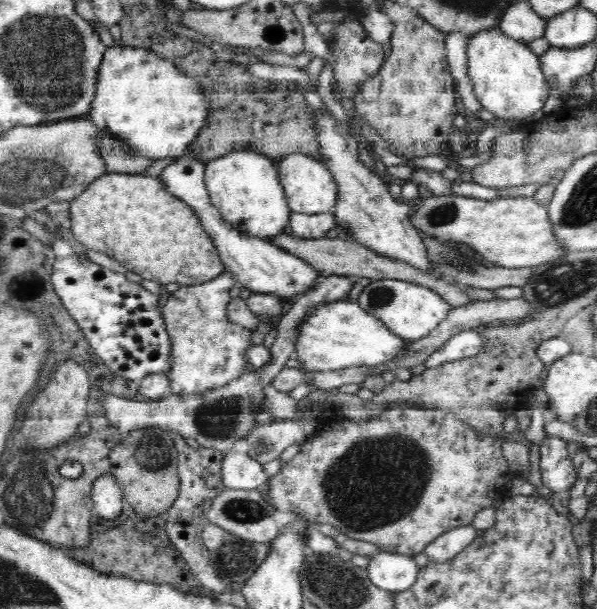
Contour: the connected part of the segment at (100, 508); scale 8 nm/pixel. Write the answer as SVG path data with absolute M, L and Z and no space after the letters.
M110 473L95 480L91 495L94 513L103 519L119 518L126 506L123 491Z

